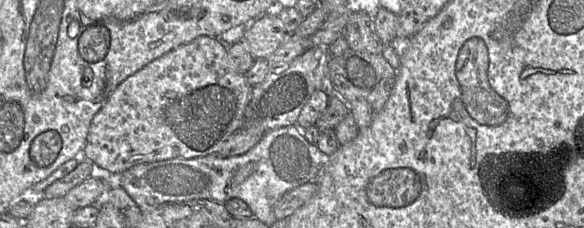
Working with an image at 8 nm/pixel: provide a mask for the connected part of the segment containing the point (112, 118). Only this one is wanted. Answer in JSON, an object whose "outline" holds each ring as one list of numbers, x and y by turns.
{"outline":[[199,36,193,41,180,45,148,63,116,87,104,106,94,115,91,121,83,156,85,160,94,164,95,168,102,168,113,173,122,173,138,164,153,163,173,158,192,159,216,154,228,138,243,127,245,110,251,99,252,88,245,74,239,72,234,65,228,54,228,49,217,38]]}

